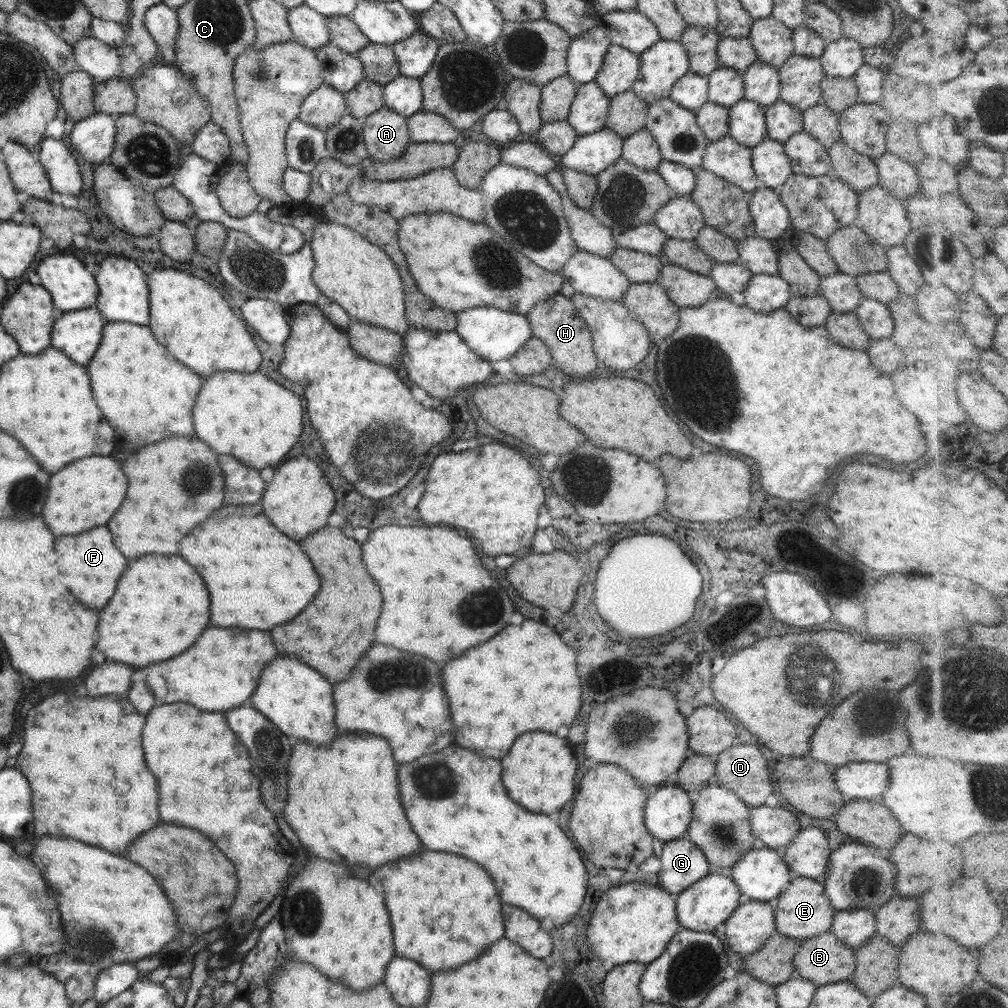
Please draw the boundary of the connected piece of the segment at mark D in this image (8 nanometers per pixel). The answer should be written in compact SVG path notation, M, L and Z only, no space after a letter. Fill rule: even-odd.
M732 744L716 755L714 776L723 788L731 790L735 796L746 804L748 809L762 806L767 796L773 793L773 778L769 778L767 760L761 756L761 752L755 746L739 746Z

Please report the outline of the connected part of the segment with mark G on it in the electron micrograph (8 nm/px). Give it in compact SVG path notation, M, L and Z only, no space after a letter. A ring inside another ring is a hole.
M687 837L663 843L659 861L661 863L661 869L656 874L658 878L657 886L670 895L683 892L690 884L701 880L701 878L707 875L707 870L709 870L705 855Z

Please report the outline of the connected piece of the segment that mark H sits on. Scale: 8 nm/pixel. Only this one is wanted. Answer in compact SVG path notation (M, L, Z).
M559 293L551 294L545 300L535 303L527 311L531 336L547 345L555 368L559 368L565 374L579 374L585 376L595 370L597 366L596 356L592 353L592 336L587 329L586 322L577 314L570 297Z

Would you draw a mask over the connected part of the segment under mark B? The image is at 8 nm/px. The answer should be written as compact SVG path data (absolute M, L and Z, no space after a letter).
M831 932L801 939L803 944L791 958L794 975L810 980L816 987L845 981L851 978L855 970L854 950L841 944Z

